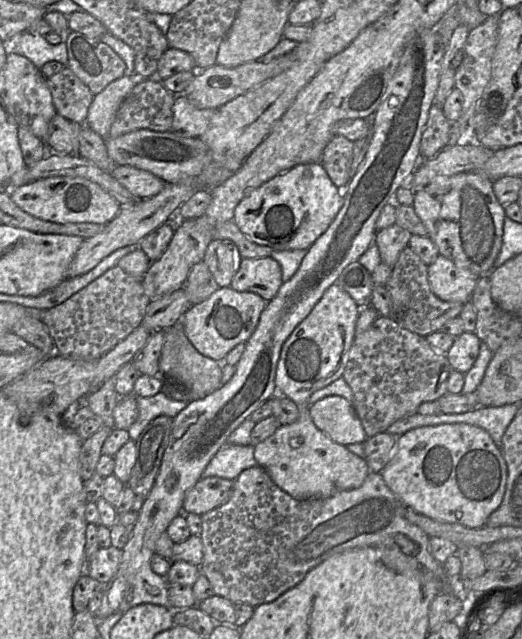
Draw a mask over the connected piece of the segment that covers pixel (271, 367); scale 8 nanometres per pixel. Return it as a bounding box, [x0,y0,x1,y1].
[95,28,445,620]

